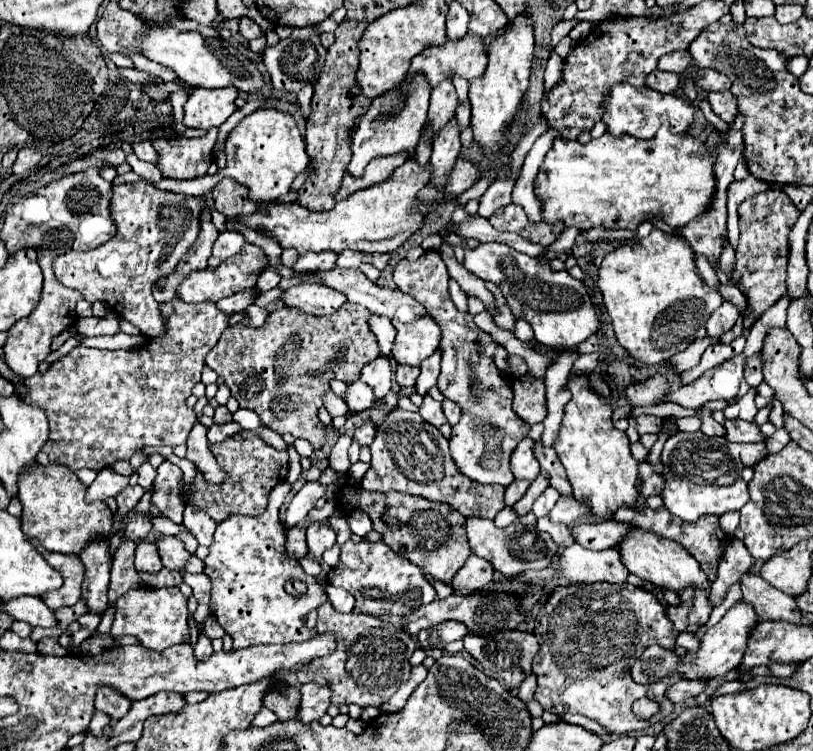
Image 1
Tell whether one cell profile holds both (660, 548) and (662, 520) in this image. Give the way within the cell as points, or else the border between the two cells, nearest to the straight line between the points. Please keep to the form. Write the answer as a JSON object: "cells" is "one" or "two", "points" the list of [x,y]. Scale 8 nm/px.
{"cells":"two","points":[[631,526],[636,526],[646,531],[653,531],[656,535],[664,537],[664,539],[671,539],[676,541],[676,543],[680,543],[698,562]]}

